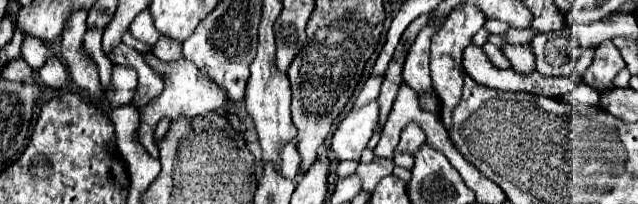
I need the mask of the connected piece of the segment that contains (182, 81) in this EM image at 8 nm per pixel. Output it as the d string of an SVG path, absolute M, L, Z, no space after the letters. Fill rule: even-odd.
M151 51L143 53L143 57L153 67L153 71L165 75L165 89L163 89L163 93L159 97L149 101L145 107L139 110L141 122L139 126L139 142L152 157L158 158L158 149L155 145L153 134L161 119L165 117L173 119L173 117L179 117L179 115L193 117L195 113L201 115L205 111L223 109L225 103L227 103L227 97L225 97L225 89L221 89L219 85L213 85L213 81L209 81L209 77L201 75L199 69L191 65L191 61L177 59L177 61L165 63L165 61L159 61Z

